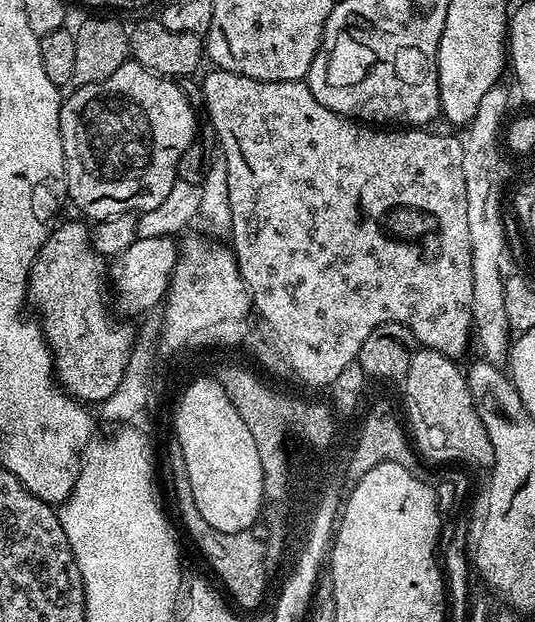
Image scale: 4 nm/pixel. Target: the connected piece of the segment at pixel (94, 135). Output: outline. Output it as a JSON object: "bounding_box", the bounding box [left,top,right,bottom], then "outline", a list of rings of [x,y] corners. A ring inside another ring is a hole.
{"bounding_box":[60,61,195,221],"outline":[[[127,61],[104,81],[75,86],[62,100],[60,137],[64,145],[66,194],[90,221],[111,219],[114,215],[141,213],[156,209],[168,197],[178,179],[182,152],[195,142],[194,111],[173,78],[158,75],[135,61]]]}

